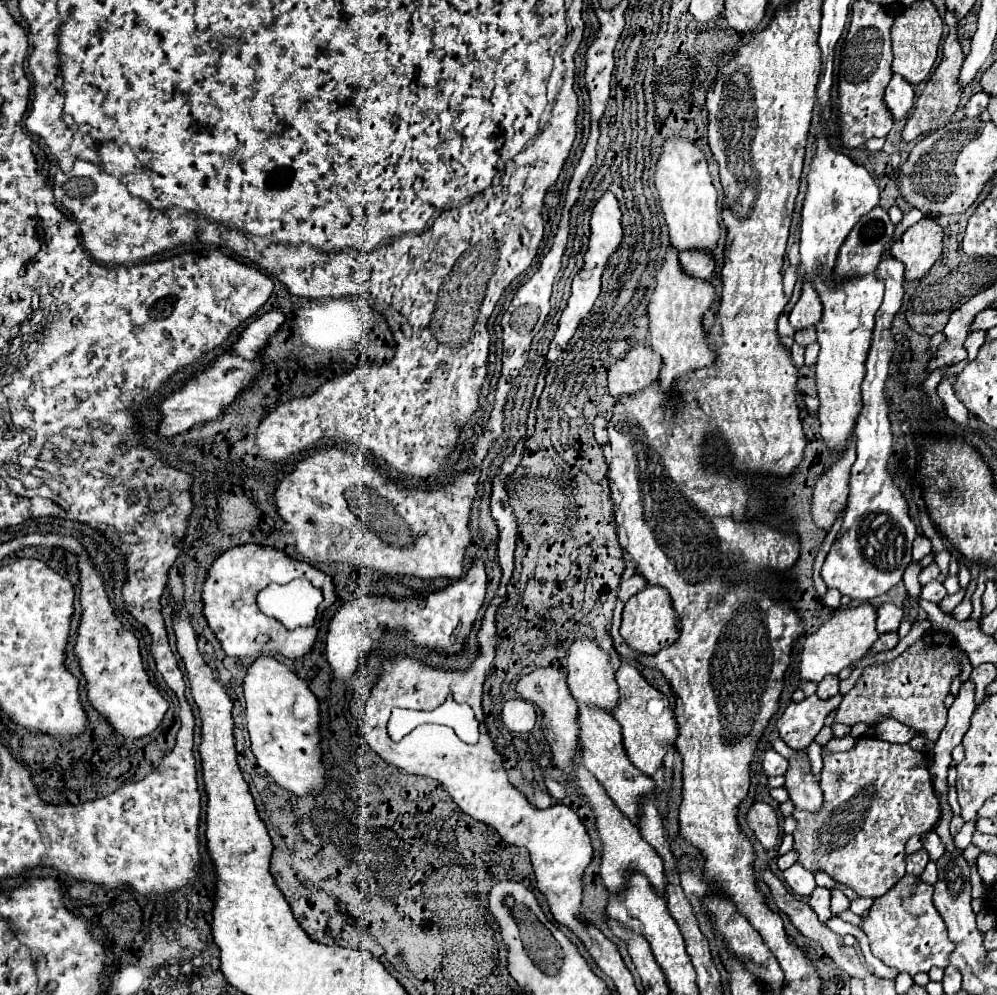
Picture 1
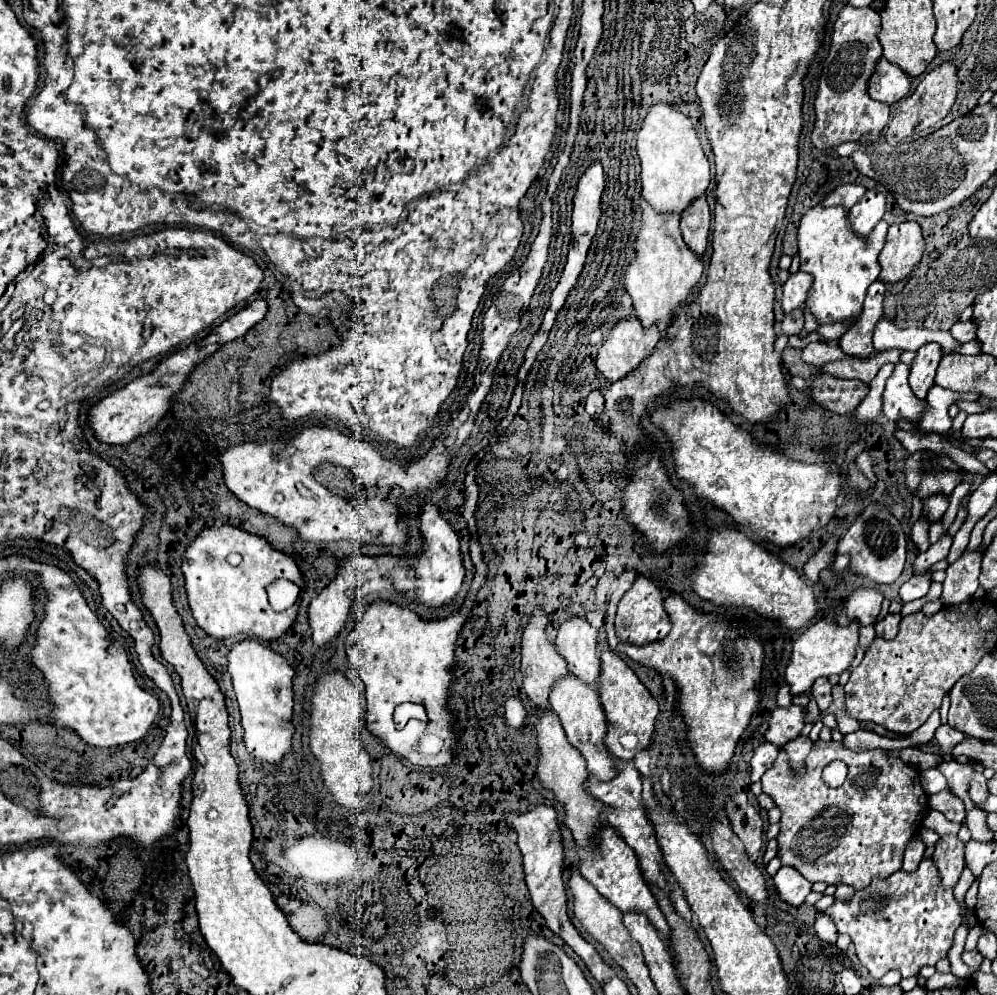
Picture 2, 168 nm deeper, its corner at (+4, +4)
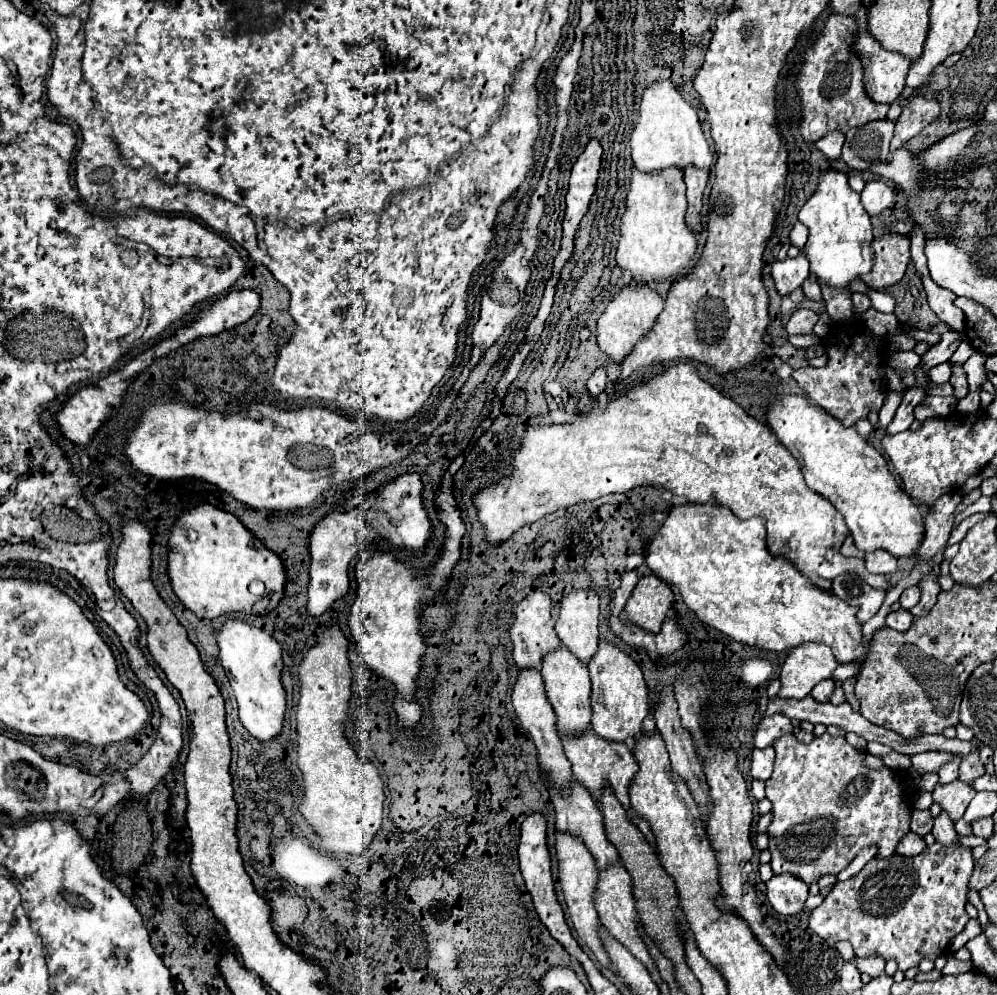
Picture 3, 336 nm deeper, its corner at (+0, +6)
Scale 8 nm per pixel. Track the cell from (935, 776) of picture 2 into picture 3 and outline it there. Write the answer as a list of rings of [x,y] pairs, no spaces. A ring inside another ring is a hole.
[[[956,757],[952,763],[946,763],[946,765],[942,765],[940,767],[940,771],[938,771],[938,775],[940,775],[940,783],[944,785],[944,783],[952,783],[954,779],[958,779],[958,765],[960,765],[960,757]]]

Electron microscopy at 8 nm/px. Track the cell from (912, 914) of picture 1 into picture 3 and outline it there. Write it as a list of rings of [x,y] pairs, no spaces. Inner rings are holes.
[[[940,843],[926,847],[916,857],[894,855],[890,859],[872,859],[856,877],[834,885],[822,905],[812,911],[810,929],[826,941],[850,941],[856,957],[896,959],[900,971],[906,973],[910,967],[918,967],[922,959],[936,961],[940,955],[946,955],[950,939],[964,929],[970,919],[964,905],[972,869],[974,861],[970,849],[952,849]]]

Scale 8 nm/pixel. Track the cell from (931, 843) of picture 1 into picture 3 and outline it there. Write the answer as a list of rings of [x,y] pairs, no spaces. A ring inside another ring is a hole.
[[[912,811],[912,821],[910,821],[910,829],[922,837],[926,837],[932,831],[932,815],[930,811]]]

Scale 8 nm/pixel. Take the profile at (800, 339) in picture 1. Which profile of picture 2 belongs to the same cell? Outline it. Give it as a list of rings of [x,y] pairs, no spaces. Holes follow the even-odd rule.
[[[794,309],[790,313],[784,313],[784,319],[780,323],[780,329],[784,335],[798,335],[804,327],[804,315],[802,309]]]

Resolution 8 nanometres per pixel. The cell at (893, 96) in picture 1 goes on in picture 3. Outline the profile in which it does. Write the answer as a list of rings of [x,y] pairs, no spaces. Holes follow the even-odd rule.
[[[862,7],[858,13],[854,13],[854,17],[858,19],[858,39],[854,43],[854,51],[860,57],[862,65],[864,65],[864,85],[866,85],[866,93],[870,99],[878,101],[878,103],[894,103],[902,91],[904,91],[904,79],[908,77],[908,67],[912,65],[912,61],[900,53],[892,53],[892,51],[884,51],[878,41],[868,33],[866,29],[866,9]]]

